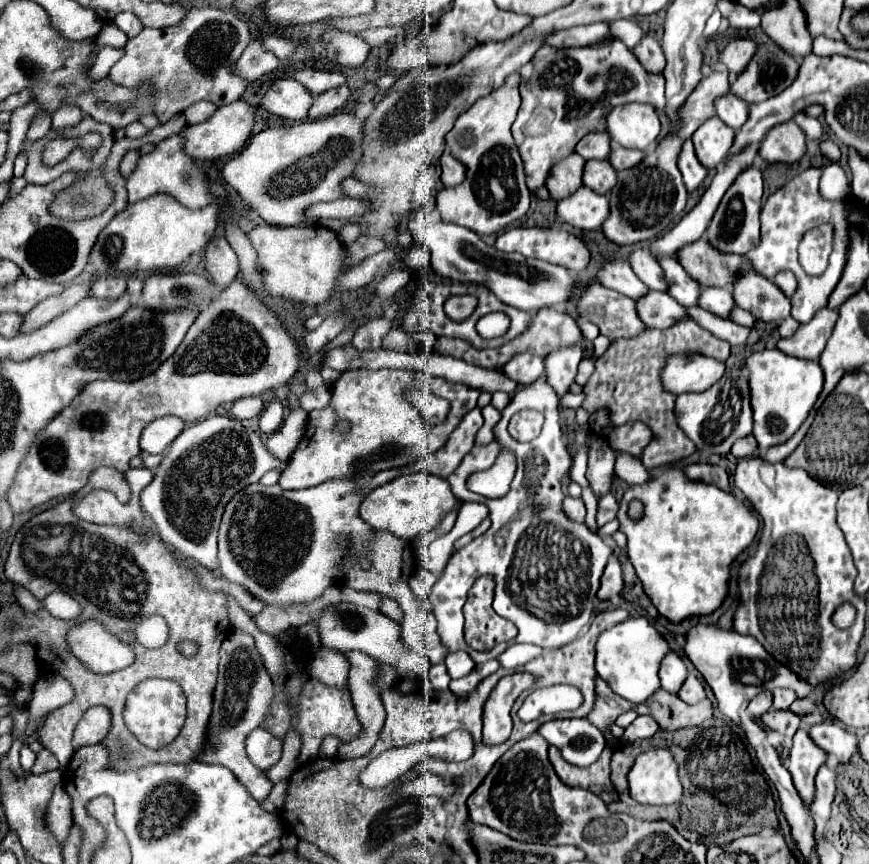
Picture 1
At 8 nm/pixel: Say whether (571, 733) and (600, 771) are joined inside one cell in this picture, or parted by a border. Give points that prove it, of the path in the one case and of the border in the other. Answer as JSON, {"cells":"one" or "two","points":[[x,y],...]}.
{"cells":"two","points":[[549,746],[557,747],[562,757],[568,763],[578,767],[589,767],[599,759],[607,742]]}

